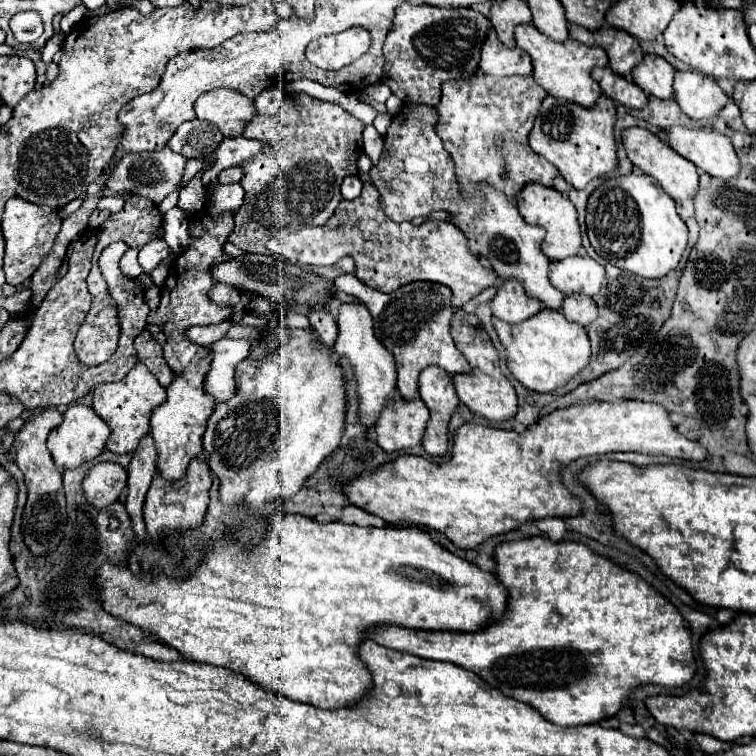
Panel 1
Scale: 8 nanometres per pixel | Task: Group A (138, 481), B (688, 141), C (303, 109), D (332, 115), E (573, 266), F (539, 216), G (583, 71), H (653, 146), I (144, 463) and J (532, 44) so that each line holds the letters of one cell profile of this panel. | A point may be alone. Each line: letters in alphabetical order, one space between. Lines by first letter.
A I
B
C D
E
F
G J
H

